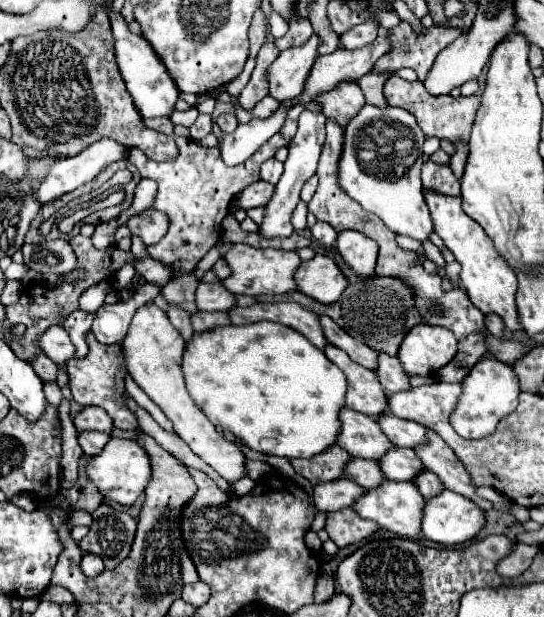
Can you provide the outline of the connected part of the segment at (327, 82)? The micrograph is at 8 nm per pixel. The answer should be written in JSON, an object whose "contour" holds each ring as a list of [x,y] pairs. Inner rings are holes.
{"contour":[[[378,28],[378,36],[375,38],[375,42],[363,46],[363,48],[357,48],[357,50],[335,50],[333,54],[325,54],[325,56],[319,56],[311,68],[311,74],[305,82],[305,88],[303,92],[297,96],[297,104],[307,104],[307,102],[313,102],[313,98],[321,92],[329,92],[337,86],[337,82],[343,82],[343,80],[359,80],[363,74],[371,72],[375,62],[383,56],[391,52],[391,42],[389,42],[389,30],[385,28]]]}

